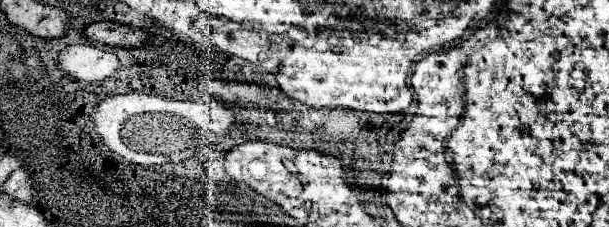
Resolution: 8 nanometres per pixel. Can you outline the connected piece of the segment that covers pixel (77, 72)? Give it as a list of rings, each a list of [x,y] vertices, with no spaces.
[[[74,43],[64,47],[58,57],[56,65],[62,73],[78,81],[104,81],[118,69],[118,57],[106,47],[96,43]]]

